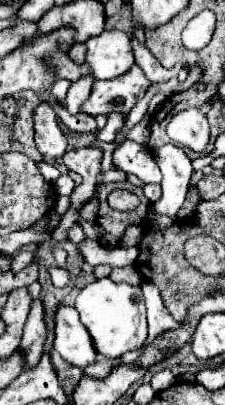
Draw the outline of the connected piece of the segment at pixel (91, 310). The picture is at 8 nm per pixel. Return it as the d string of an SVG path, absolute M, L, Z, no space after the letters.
M108 277L88 283L74 303L76 311L80 313L80 321L86 325L96 351L106 357L120 357L128 351L140 349L148 337L148 323L146 323L146 305L142 297L140 285L128 283L114 283Z

